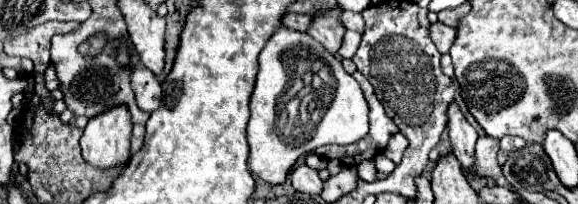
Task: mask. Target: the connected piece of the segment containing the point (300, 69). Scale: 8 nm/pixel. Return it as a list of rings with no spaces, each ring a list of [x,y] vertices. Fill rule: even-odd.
[[[282,25],[260,53],[260,71],[250,99],[250,171],[280,185],[300,155],[330,143],[356,143],[366,137],[366,131],[368,103],[356,79],[314,37]]]

